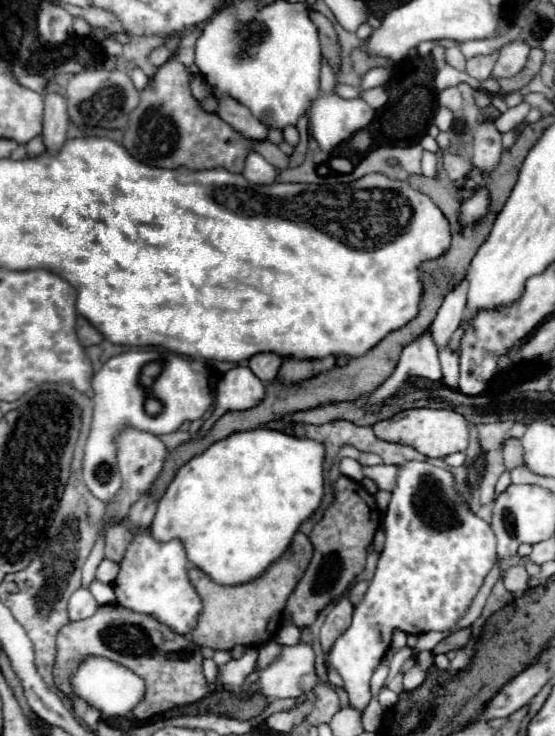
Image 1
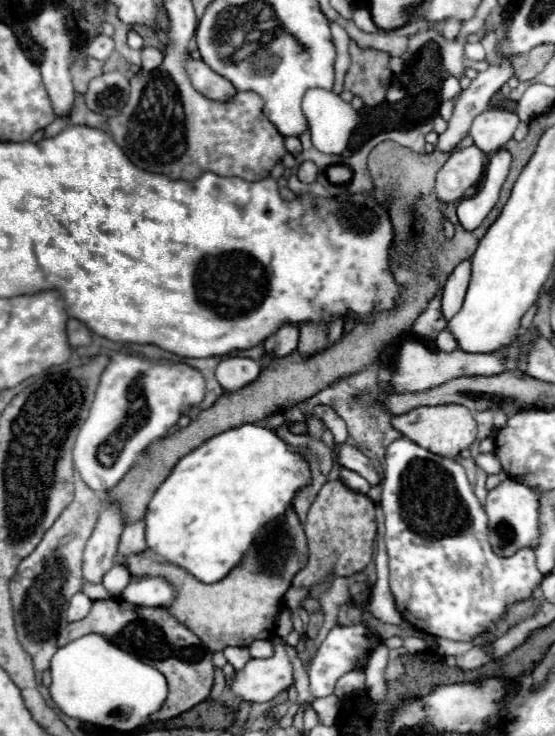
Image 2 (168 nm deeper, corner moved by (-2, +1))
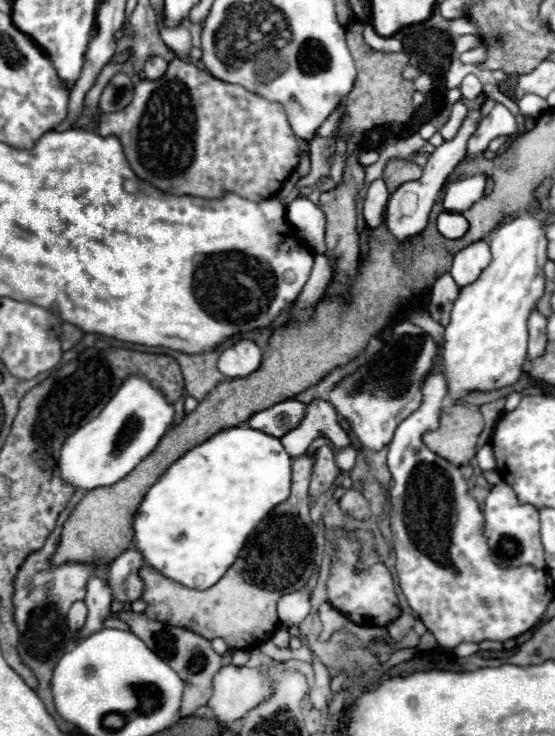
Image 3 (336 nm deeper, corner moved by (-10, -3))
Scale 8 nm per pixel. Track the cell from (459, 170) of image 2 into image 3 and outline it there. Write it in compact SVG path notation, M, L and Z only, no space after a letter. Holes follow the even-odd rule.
M483 174L465 176L459 180L449 180L445 184L445 196L443 206L449 212L465 212L469 210L477 200L483 198L487 178Z

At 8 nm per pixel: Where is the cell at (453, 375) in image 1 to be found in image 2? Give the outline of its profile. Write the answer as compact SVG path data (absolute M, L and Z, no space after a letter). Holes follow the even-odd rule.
M447 330L439 332L439 336L437 336L435 344L437 344L437 348L439 348L439 350L445 350L445 352L453 352L453 350L457 348L457 342L455 342L455 338L453 338L453 336L451 336Z

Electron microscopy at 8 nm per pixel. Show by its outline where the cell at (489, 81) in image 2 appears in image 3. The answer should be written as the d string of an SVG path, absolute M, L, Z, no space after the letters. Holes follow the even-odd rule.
M471 108L459 128L459 132L455 134L453 140L449 142L443 142L439 148L435 148L435 152L429 156L427 164L425 164L425 170L423 170L423 176L419 180L413 180L413 182L405 182L403 186L399 186L399 190L389 198L389 204L387 204L387 212L385 212L385 224L387 228L391 230L391 234L399 240L405 240L405 238L411 238L415 234L419 234L425 226L427 226L427 220L429 220L429 214L431 214L431 208L443 188L443 184L447 182L449 174L453 172L453 168L465 158L467 154L467 142L469 138L475 134L477 126L481 122L481 108Z

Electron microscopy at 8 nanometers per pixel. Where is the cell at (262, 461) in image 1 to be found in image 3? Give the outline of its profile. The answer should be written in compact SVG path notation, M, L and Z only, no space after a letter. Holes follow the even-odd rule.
M235 426L191 448L149 488L135 514L133 544L143 552L145 562L163 576L189 588L207 590L231 568L257 524L275 506L285 502L289 494L291 456L285 452L281 440L249 426Z

